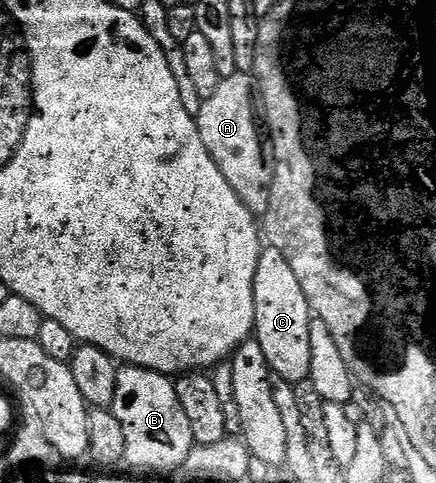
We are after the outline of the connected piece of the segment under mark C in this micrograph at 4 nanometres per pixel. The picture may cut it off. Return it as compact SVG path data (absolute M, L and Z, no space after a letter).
M269 246L261 250L258 269L254 273L254 305L256 306L254 338L262 345L262 353L266 357L271 373L280 374L286 382L293 385L305 382L310 373L310 325L314 312L306 301L306 293L302 293L302 285L298 285L298 277L294 277L294 269L290 269L286 257L276 247Z

